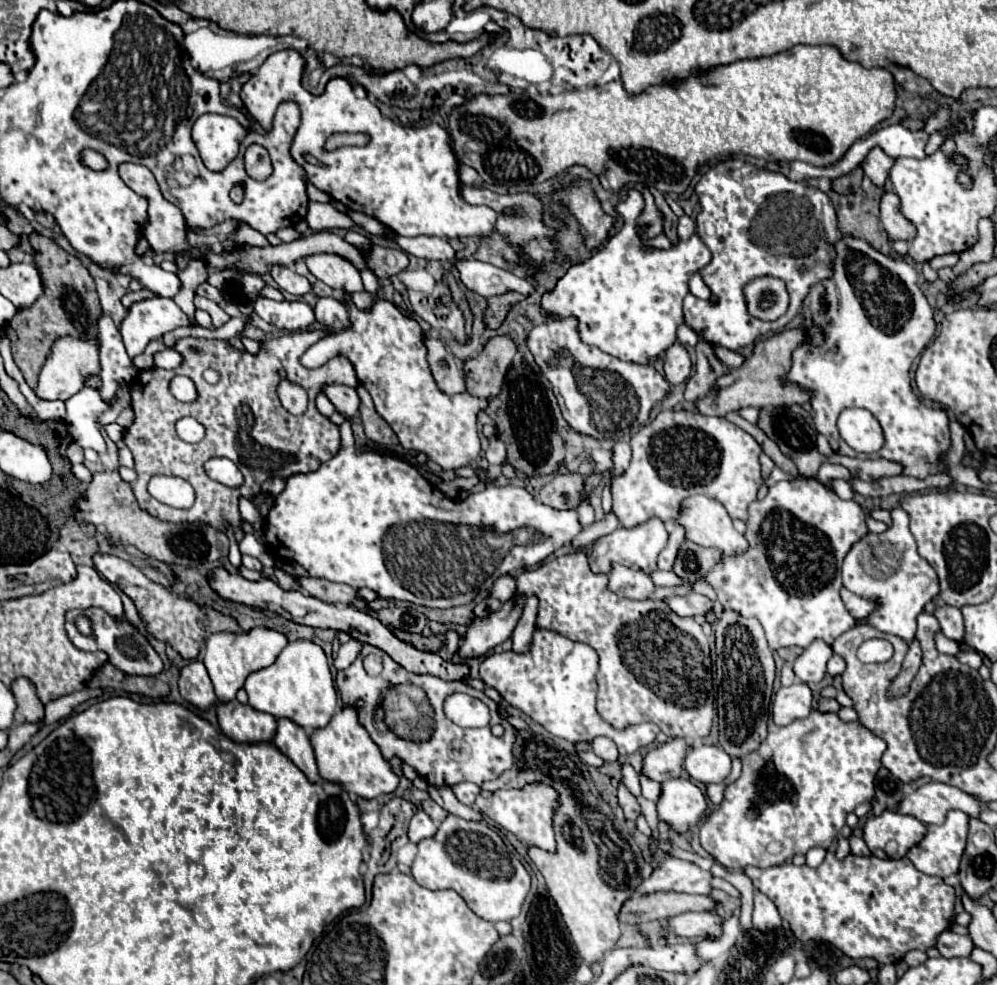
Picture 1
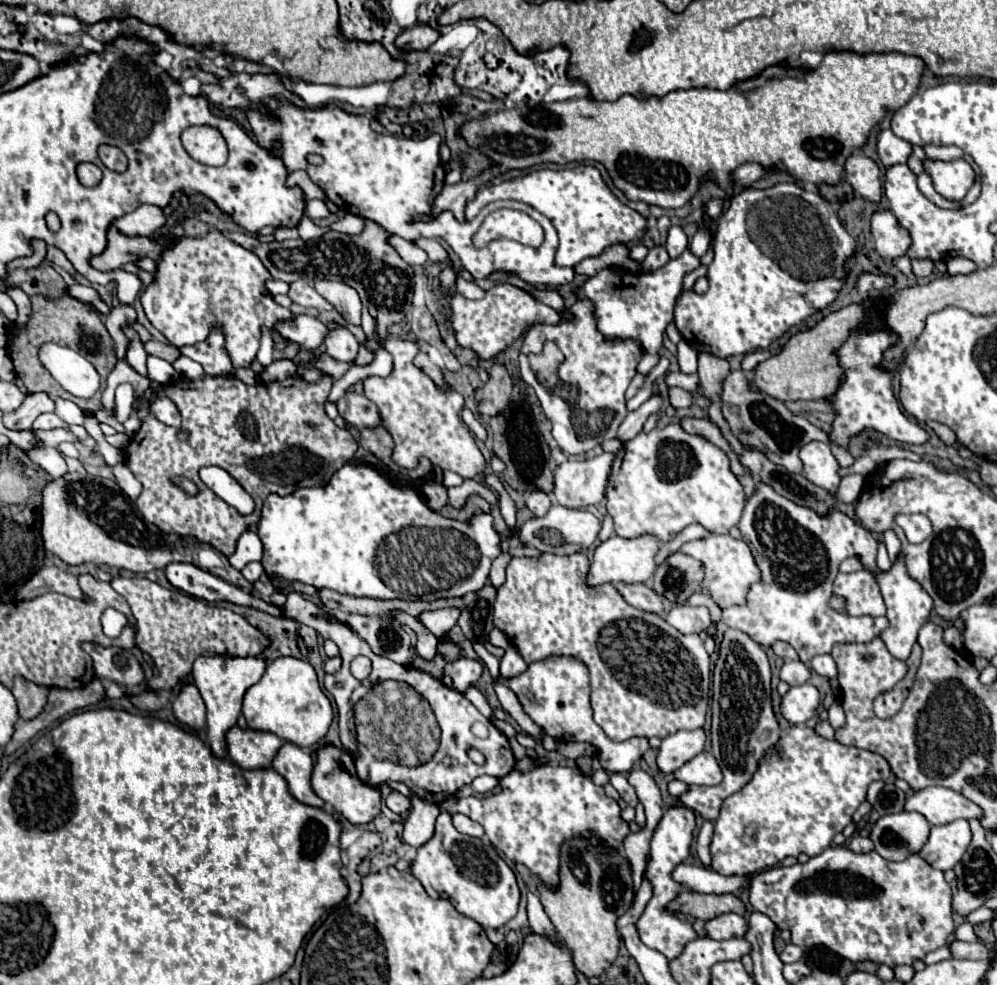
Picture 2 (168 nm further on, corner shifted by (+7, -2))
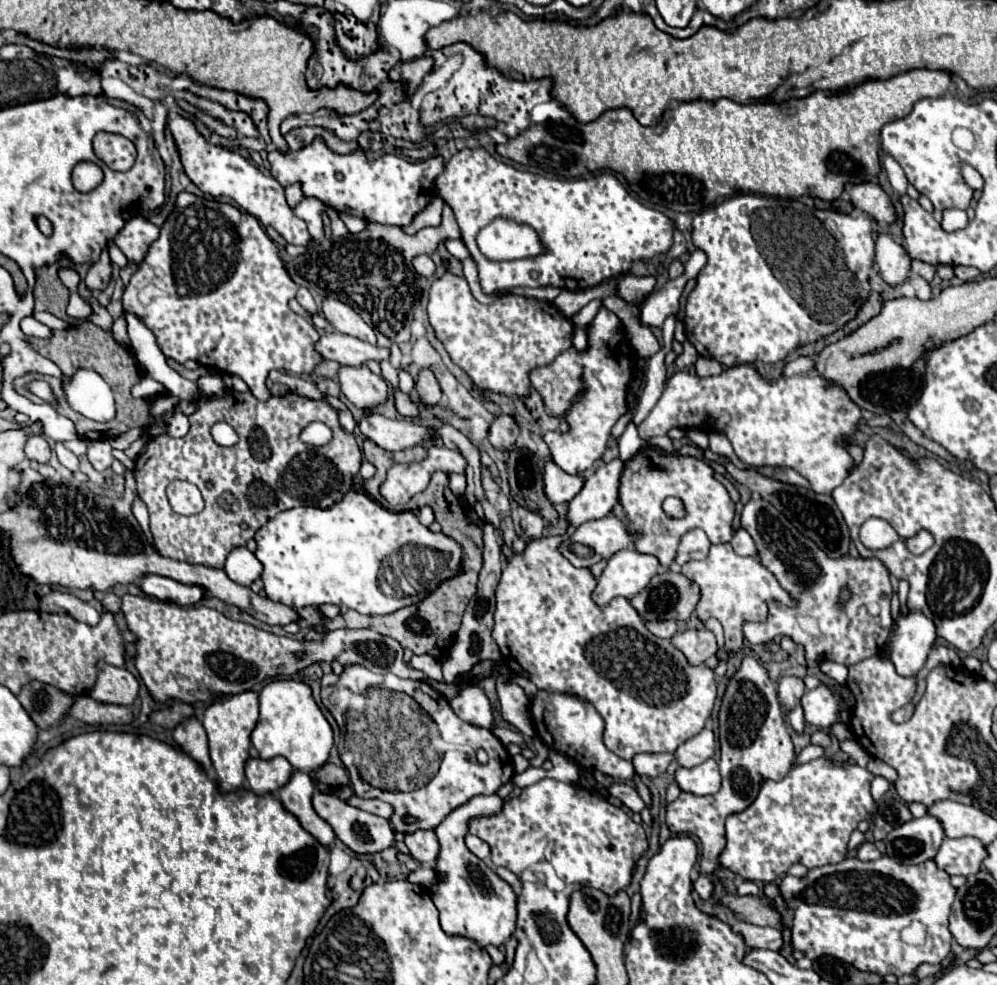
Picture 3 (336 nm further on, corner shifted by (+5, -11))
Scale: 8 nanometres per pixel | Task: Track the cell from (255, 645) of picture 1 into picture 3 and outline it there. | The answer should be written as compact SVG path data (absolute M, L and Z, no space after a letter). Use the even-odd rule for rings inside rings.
M251 691L213 701L203 711L203 727L209 737L209 753L213 767L217 771L217 785L221 793L231 793L243 787L245 763L249 759L249 747L251 747L251 731L257 725L257 717L259 717L259 701L257 693Z

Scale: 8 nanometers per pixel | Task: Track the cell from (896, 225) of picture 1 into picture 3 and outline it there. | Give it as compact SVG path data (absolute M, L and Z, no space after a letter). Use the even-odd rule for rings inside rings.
M879 235L875 245L875 263L879 267L879 275L891 287L897 287L909 279L911 257L905 247L895 243L889 235Z

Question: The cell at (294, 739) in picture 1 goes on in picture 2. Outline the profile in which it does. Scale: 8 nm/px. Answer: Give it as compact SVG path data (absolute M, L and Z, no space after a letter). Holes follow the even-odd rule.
M283 742L279 752L273 758L273 768L287 780L291 794L309 806L323 808L323 800L311 788L311 768L313 758L293 742Z

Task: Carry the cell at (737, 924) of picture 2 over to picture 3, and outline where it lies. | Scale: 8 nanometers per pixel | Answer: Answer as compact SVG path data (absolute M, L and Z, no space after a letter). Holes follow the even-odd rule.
M737 921L737 923L733 925L733 929L737 929L739 933L743 933L747 945L753 947L753 949L779 951L779 949L783 947L783 933L781 933L779 929L759 927L759 925L745 923L745 921Z

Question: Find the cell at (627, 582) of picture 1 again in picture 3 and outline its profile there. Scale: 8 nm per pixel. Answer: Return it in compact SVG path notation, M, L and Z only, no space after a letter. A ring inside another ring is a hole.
M651 621L647 623L647 629L655 635L655 637L661 637L661 639L671 639L675 633L677 633L677 623L675 621Z

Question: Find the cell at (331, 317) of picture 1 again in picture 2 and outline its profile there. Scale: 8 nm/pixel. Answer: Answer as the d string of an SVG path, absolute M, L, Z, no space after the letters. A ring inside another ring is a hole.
M339 324L339 326L327 330L327 334L325 334L325 348L327 348L329 356L333 356L335 360L351 362L357 356L359 342L343 324Z

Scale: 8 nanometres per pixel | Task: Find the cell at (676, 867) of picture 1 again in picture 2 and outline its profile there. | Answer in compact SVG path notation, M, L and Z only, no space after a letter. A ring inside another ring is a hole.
M833 846L809 858L805 864L787 868L775 866L755 876L723 876L711 868L679 864L673 870L673 880L699 894L737 894L745 888L755 910L771 916L779 930L791 932L791 944L808 948L823 945L851 962L871 960L879 966L887 964L889 968L913 964L913 960L923 960L927 952L946 945L949 935L955 930L951 918L951 886L945 882L943 872L931 868L917 854L907 856L903 862L891 862L881 858L877 852L855 854L847 846Z

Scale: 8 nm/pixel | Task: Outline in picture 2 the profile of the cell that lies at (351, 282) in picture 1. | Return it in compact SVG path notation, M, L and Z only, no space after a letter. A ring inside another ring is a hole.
M317 280L315 290L327 298L339 312L341 316L351 322L351 324L361 324L361 300L355 288L347 286L345 282L335 282L335 280Z

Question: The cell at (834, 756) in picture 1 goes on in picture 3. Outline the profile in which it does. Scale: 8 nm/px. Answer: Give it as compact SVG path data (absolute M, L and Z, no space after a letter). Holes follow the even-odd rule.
M825 757L809 761L805 765L795 765L781 781L765 781L749 809L727 819L727 847L719 857L721 867L731 869L743 879L771 883L795 863L801 863L807 869L841 863L849 855L847 843L851 833L857 829L859 821L867 819L873 813L875 801L869 793L871 781L873 773L869 773L867 769L849 763L835 763Z

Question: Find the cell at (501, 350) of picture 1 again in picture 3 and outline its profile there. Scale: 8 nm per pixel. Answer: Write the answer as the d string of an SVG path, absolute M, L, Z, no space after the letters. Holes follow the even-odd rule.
M499 415L495 417L491 431L489 431L489 443L495 449L511 451L515 447L515 441L519 437L519 427L511 415Z

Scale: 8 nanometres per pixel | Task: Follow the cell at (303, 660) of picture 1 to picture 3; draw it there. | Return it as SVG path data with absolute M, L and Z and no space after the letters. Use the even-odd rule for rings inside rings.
M271 681L259 693L259 721L251 733L253 747L261 759L285 757L297 771L319 771L333 747L333 729L317 707L311 689L299 681Z

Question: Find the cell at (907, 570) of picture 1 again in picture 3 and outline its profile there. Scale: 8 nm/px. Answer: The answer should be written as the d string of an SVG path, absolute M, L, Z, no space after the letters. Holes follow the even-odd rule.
M917 611L897 619L897 629L891 635L891 663L897 675L915 677L937 641L935 625Z

